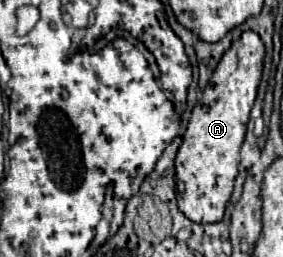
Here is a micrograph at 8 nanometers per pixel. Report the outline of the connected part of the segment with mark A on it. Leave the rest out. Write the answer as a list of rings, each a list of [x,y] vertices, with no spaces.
[[[243,32],[239,40],[223,54],[217,64],[201,102],[195,104],[183,142],[175,156],[179,180],[177,204],[179,210],[193,222],[211,224],[223,218],[225,206],[233,192],[233,182],[239,166],[239,148],[245,138],[251,106],[257,96],[263,66],[263,42],[255,32]]]

